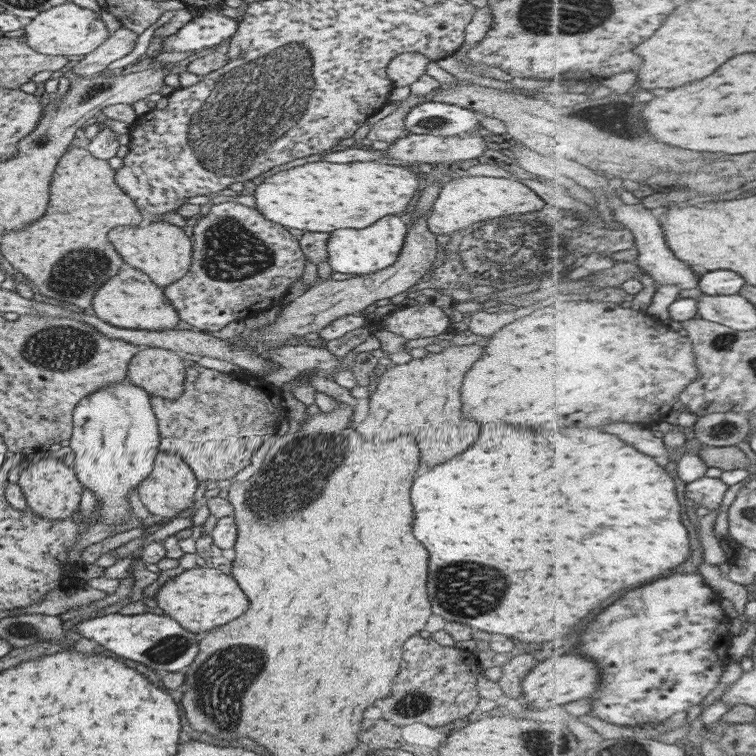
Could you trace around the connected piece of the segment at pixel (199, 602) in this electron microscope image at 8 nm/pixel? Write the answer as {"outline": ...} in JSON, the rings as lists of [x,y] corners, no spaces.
{"outline":[[[207,566],[180,570],[178,575],[165,581],[158,588],[153,600],[156,606],[161,608],[165,615],[178,622],[183,630],[199,635],[235,620],[249,606],[245,594],[241,592],[233,577]]]}

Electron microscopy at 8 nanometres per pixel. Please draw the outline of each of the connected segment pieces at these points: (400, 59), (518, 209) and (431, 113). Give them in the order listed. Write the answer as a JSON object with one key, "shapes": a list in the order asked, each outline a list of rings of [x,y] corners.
{"shapes":[[[[418,53],[399,54],[387,63],[386,73],[394,87],[409,86],[425,73],[425,67],[429,61]]],[[[467,176],[467,178],[457,178],[453,182],[447,182],[439,190],[426,218],[427,230],[434,235],[453,234],[453,232],[459,232],[467,226],[489,220],[489,218],[534,213],[535,210],[541,210],[545,203],[546,199],[541,186],[537,184],[533,187],[526,187],[512,177]]],[[[425,102],[411,107],[403,116],[403,125],[411,134],[433,134],[433,136],[461,136],[467,132],[486,131],[479,124],[481,114],[457,105]]]]}

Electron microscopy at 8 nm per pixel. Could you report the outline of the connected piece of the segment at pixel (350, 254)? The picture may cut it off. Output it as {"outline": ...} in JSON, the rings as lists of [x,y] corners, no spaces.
{"outline":[[[387,214],[387,216],[379,218],[379,222],[367,226],[363,230],[349,230],[349,228],[333,230],[327,237],[327,262],[333,272],[353,274],[353,277],[369,275],[377,273],[378,270],[387,269],[397,261],[407,229],[402,216]]]}

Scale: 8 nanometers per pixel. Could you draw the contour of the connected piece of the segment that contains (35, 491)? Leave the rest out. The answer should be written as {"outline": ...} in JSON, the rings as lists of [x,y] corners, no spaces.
{"outline":[[[41,455],[34,456],[26,468],[19,471],[16,484],[31,512],[45,518],[45,521],[63,521],[79,506],[82,485],[75,478],[74,472],[59,460],[45,460]]]}

